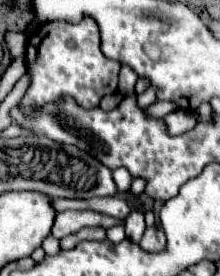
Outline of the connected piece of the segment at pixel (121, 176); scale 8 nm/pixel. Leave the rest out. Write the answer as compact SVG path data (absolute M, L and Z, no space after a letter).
M117 168L117 170L113 170L113 180L115 180L115 186L119 192L127 192L133 178L129 178L129 172L125 172L125 168Z

